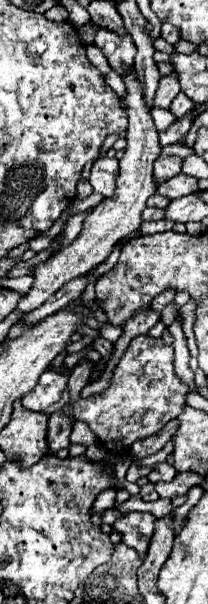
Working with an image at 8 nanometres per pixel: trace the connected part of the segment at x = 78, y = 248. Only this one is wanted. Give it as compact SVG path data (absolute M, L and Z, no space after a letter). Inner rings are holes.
M130 72L124 76L124 82L128 86L128 94L124 98L126 102L126 114L128 114L128 130L126 140L128 146L124 150L124 156L120 158L120 174L116 180L116 192L112 198L104 198L90 214L88 220L84 220L84 228L80 232L80 238L76 238L76 244L68 244L64 252L56 252L56 256L50 256L44 264L34 268L34 284L18 302L20 318L18 322L24 322L24 316L38 306L42 306L58 288L62 288L66 282L82 276L84 272L90 272L98 264L102 264L110 254L112 248L128 234L136 232L142 224L142 210L146 208L146 200L156 192L156 184L152 180L152 164L160 156L160 144L158 144L158 132L152 122L152 116L144 104L144 90L136 80L136 72Z

